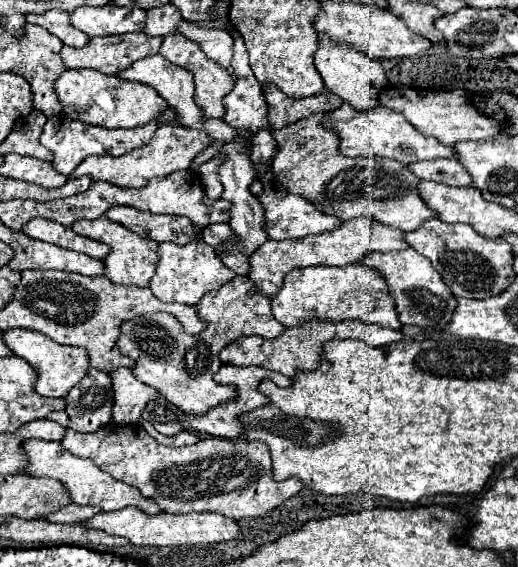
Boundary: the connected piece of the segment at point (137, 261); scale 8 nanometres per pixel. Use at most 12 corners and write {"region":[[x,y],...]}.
{"region":[[106,217],[72,225],[110,245],[104,277],[148,287],[160,263],[158,243]]}

